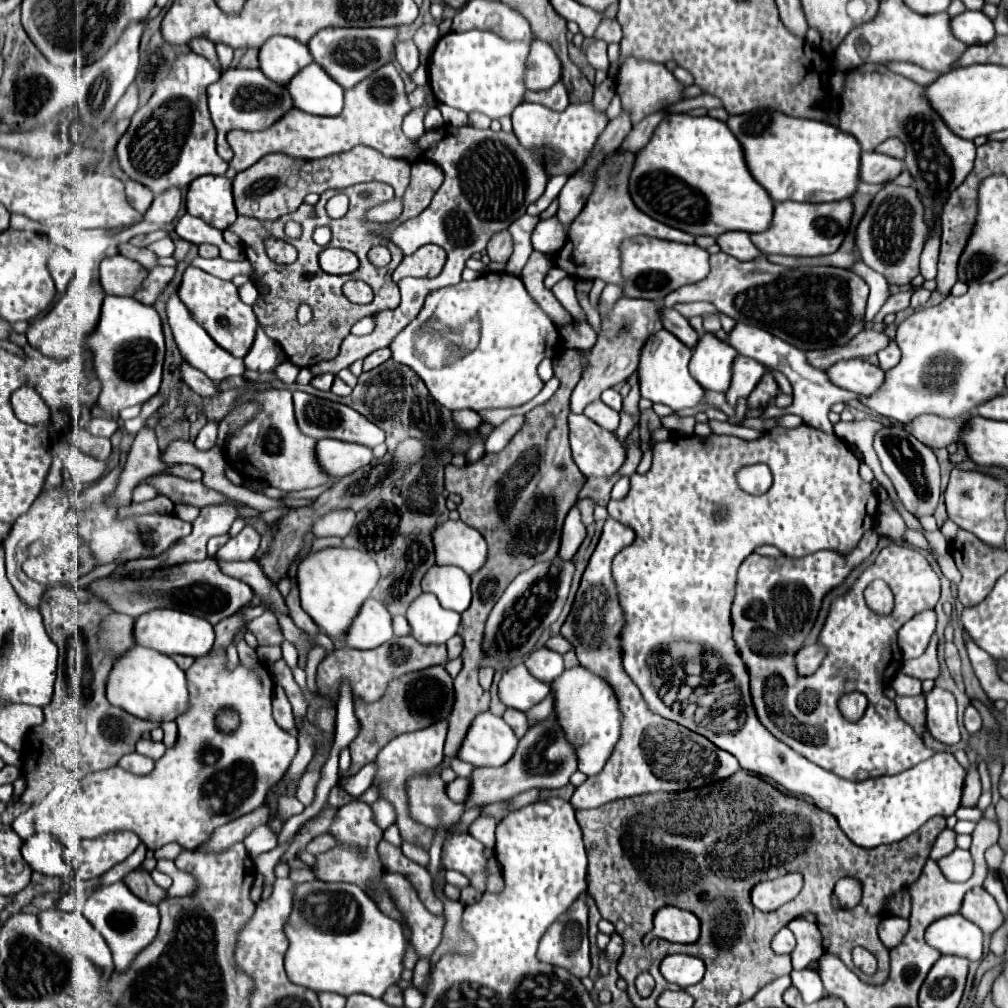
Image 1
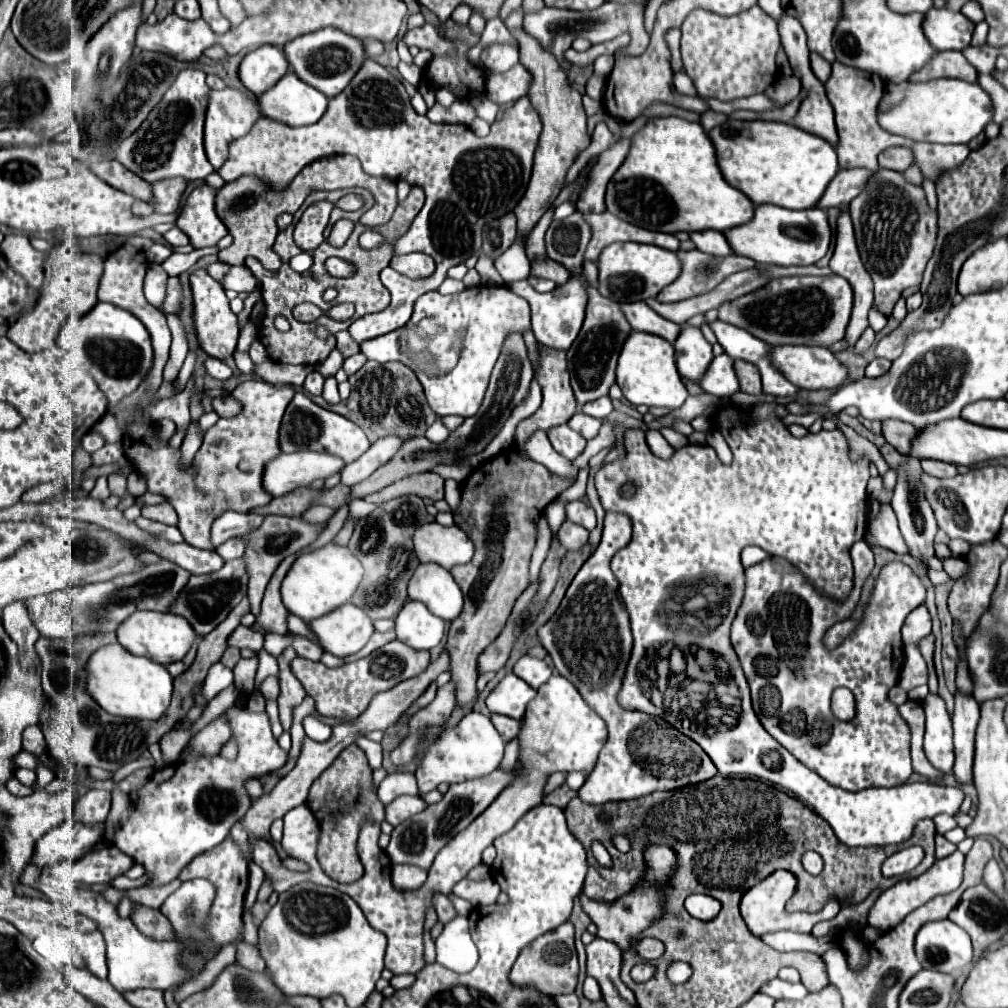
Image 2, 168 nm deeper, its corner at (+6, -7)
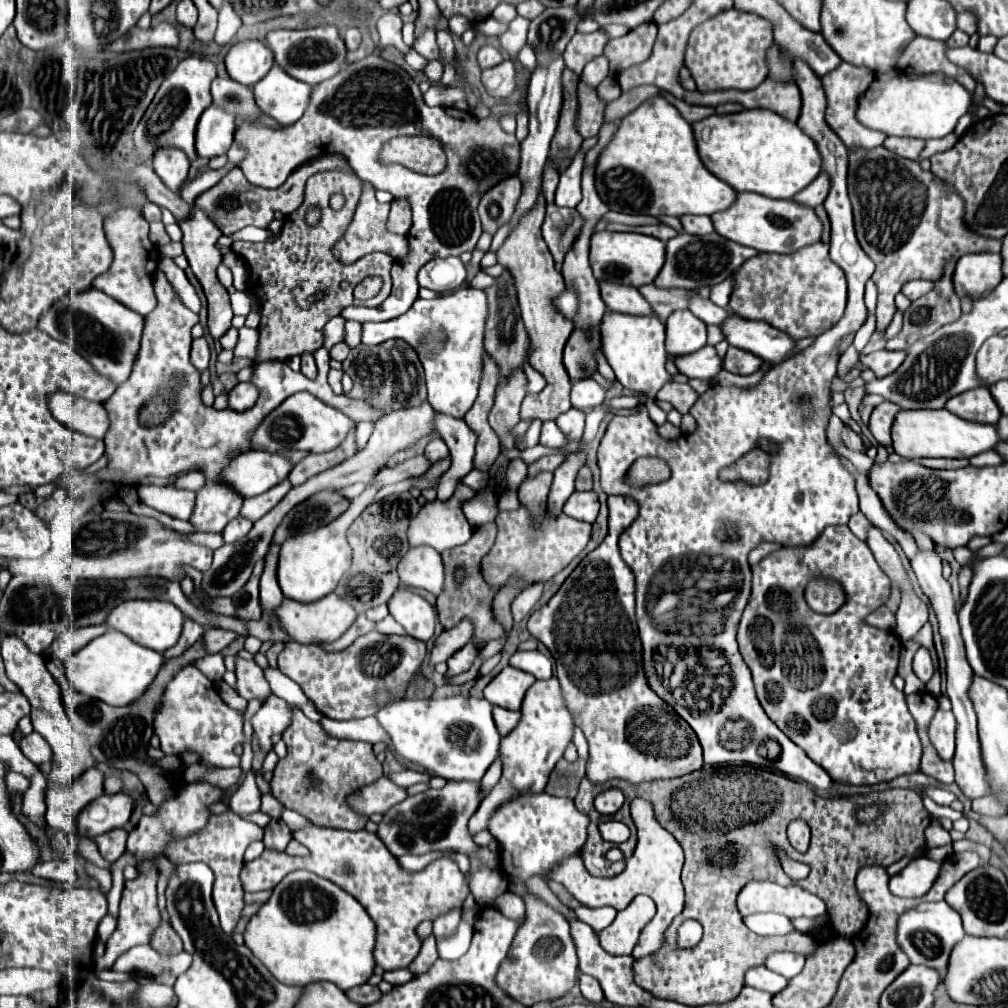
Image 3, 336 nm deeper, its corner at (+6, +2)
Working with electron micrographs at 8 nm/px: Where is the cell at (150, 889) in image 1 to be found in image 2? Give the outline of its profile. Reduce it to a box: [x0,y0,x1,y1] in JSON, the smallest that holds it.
[130,905,174,941]

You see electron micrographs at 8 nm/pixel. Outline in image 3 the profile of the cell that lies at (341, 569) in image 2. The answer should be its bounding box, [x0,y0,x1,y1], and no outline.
[276,486,379,602]

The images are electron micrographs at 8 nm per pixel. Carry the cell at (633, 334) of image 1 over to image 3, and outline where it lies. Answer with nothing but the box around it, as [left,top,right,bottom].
[564,330,600,380]

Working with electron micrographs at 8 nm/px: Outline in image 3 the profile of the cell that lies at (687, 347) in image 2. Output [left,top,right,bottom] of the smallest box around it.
[666,310,706,356]

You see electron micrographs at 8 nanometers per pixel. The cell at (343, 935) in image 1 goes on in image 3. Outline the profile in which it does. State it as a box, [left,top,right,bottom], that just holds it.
[244,870,376,990]

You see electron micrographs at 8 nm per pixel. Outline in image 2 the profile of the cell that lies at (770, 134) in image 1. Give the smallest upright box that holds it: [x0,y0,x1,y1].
[708,119,840,209]

